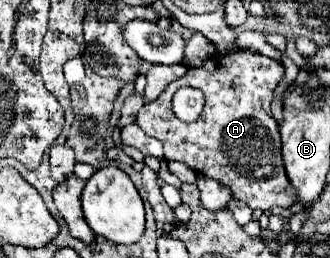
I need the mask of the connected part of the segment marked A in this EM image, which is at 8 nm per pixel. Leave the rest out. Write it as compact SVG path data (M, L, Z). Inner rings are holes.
M233 50L227 54L215 54L203 68L189 68L187 74L175 82L171 82L161 96L145 104L137 116L137 124L147 136L153 136L163 142L165 148L165 160L177 160L187 164L191 170L211 176L223 184L227 184L233 190L233 196L243 200L251 210L271 210L275 206L279 208L291 208L297 202L297 192L291 188L291 182L287 178L283 160L281 160L281 138L279 138L279 124L271 114L271 100L273 92L283 80L283 66L263 54L253 54L247 50ZM189 82L199 88L205 94L205 108L197 122L185 124L181 122L173 110L171 110L171 98L181 86L189 86Z

